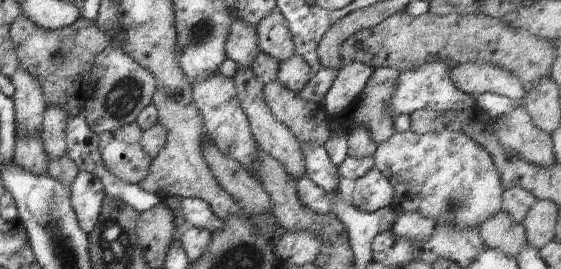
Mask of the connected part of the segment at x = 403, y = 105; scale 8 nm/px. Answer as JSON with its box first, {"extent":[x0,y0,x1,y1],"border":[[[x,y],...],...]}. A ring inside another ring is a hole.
{"extent":[387,60,475,118],"border":[[[432,60],[423,64],[417,70],[401,70],[397,76],[397,88],[389,100],[387,116],[397,118],[401,114],[411,115],[413,112],[430,109],[437,112],[449,112],[449,110],[469,110],[475,106],[474,97],[459,91],[453,86],[450,76],[450,68],[445,62]]]}

